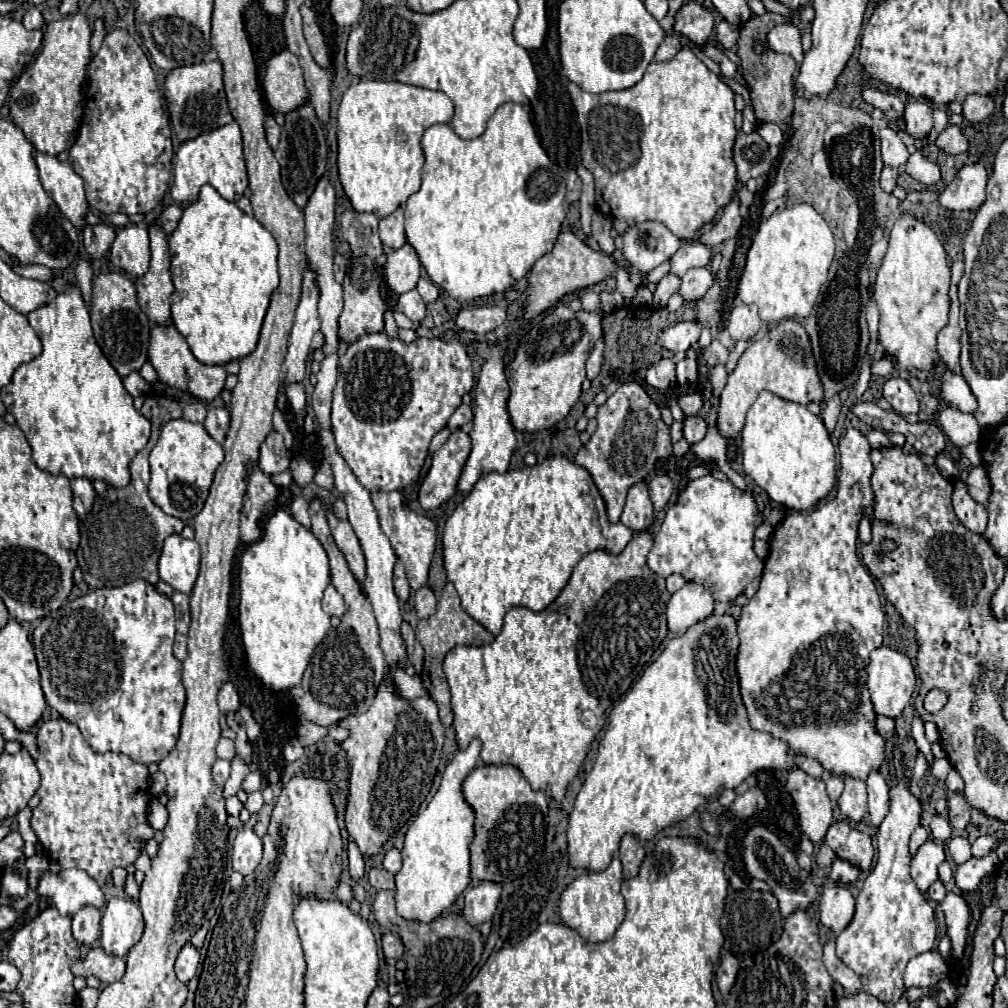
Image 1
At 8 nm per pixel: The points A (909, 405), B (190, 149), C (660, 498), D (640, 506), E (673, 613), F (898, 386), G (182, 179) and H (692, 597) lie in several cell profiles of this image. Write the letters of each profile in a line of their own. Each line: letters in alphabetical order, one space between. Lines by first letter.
A F
B G
C
D
E H

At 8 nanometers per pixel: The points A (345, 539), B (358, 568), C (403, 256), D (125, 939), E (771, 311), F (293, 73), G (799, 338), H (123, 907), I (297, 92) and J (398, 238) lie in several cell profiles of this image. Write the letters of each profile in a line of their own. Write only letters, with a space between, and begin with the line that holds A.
A B
C
D H
E
F I
G
J

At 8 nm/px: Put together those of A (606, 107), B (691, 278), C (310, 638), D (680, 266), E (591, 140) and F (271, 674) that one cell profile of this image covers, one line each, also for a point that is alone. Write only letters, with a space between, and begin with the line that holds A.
A E
B
C F
D

